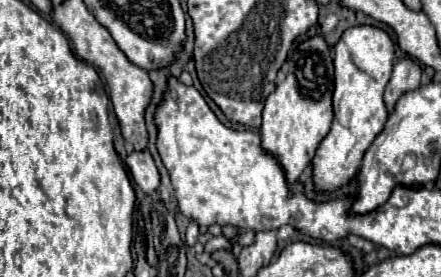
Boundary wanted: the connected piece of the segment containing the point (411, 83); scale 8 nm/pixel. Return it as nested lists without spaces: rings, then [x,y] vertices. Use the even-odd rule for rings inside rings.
[[[403,58],[395,64],[391,80],[385,88],[385,106],[389,112],[393,112],[397,100],[411,90],[417,90],[421,86],[421,68],[415,60]]]

